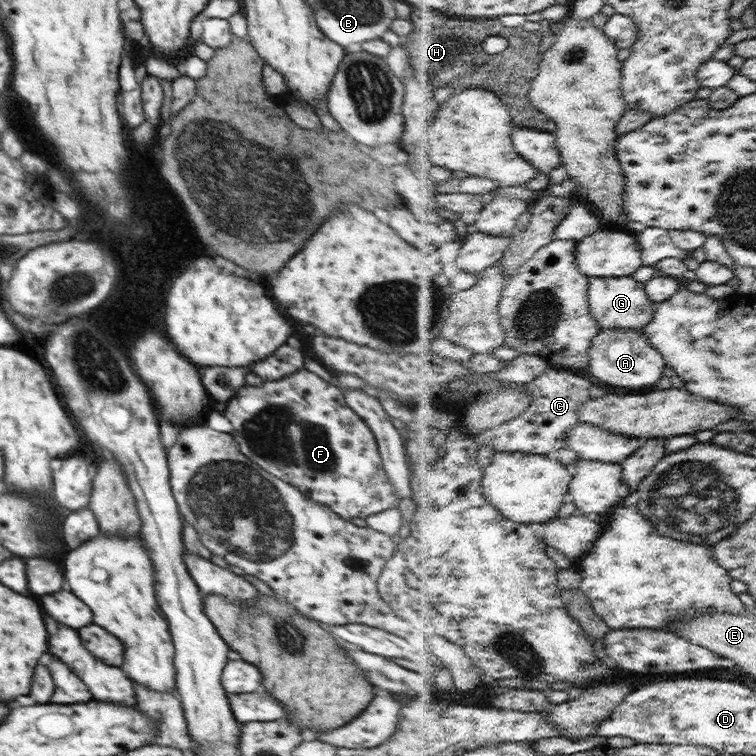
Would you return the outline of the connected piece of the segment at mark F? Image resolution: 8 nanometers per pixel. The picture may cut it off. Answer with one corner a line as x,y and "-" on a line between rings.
299,370
298,372
293,372
280,380
268,380
262,386
251,387
242,386
236,396
230,399
228,404
221,407
224,416
228,419
228,422
232,425
231,435
233,439
238,443
240,452
249,458
252,462
258,464
262,467
265,474
278,476
280,480
286,480
286,476
292,480
288,484
294,484
298,486
300,492
304,492
306,496
310,496
312,500
320,502
320,504
326,504
330,506
336,514
342,514
342,518
350,520
351,518
366,518
367,516
372,516
378,512
382,512
387,508
392,508
396,506
406,507
403,501
395,493
394,487
390,485
390,480
388,480
387,474
383,469
382,459
378,450
377,440
375,439
374,433
369,429
369,426
364,422
361,416
358,416
345,402
345,396
343,389
339,389
336,384
330,381
324,381
324,379
318,377
315,373
308,370

